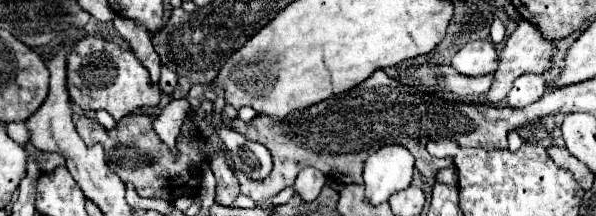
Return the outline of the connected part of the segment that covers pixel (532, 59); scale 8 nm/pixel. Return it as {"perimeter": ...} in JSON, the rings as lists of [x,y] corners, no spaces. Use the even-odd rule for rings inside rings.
{"perimeter":[[[520,21],[518,27],[516,27],[516,31],[508,37],[506,45],[504,45],[502,51],[498,53],[498,69],[496,69],[496,73],[492,73],[494,81],[492,81],[490,91],[484,93],[484,103],[486,103],[486,105],[496,105],[496,103],[500,103],[500,101],[506,97],[506,93],[508,93],[508,89],[512,87],[512,81],[514,81],[516,77],[520,77],[520,75],[524,75],[524,73],[536,73],[536,75],[538,75],[538,73],[548,71],[548,69],[552,67],[552,63],[550,63],[552,53],[554,53],[552,41],[546,41],[546,39],[542,37],[542,33],[538,31],[538,27],[534,27],[532,23]]]}

